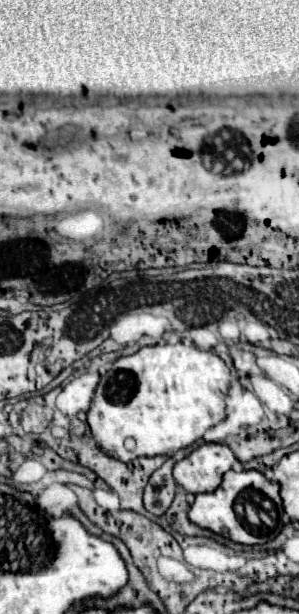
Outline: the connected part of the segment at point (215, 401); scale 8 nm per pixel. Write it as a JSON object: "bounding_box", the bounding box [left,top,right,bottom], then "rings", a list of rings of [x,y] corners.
{"bounding_box":[86,343,230,461],"rings":[[[186,343],[142,347],[134,355],[116,359],[112,367],[100,377],[86,421],[94,441],[98,441],[98,447],[118,461],[168,455],[172,451],[190,447],[202,439],[210,427],[218,425],[226,417],[224,399],[228,397],[229,389],[230,369],[216,353],[200,351]]]}

